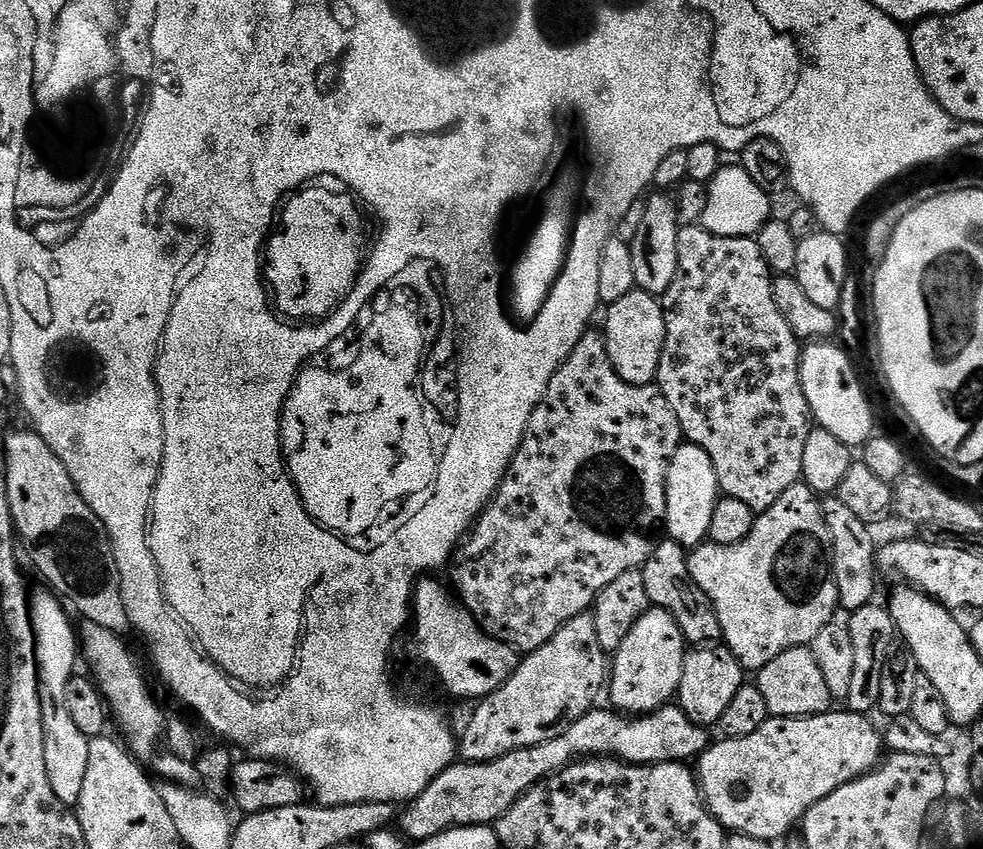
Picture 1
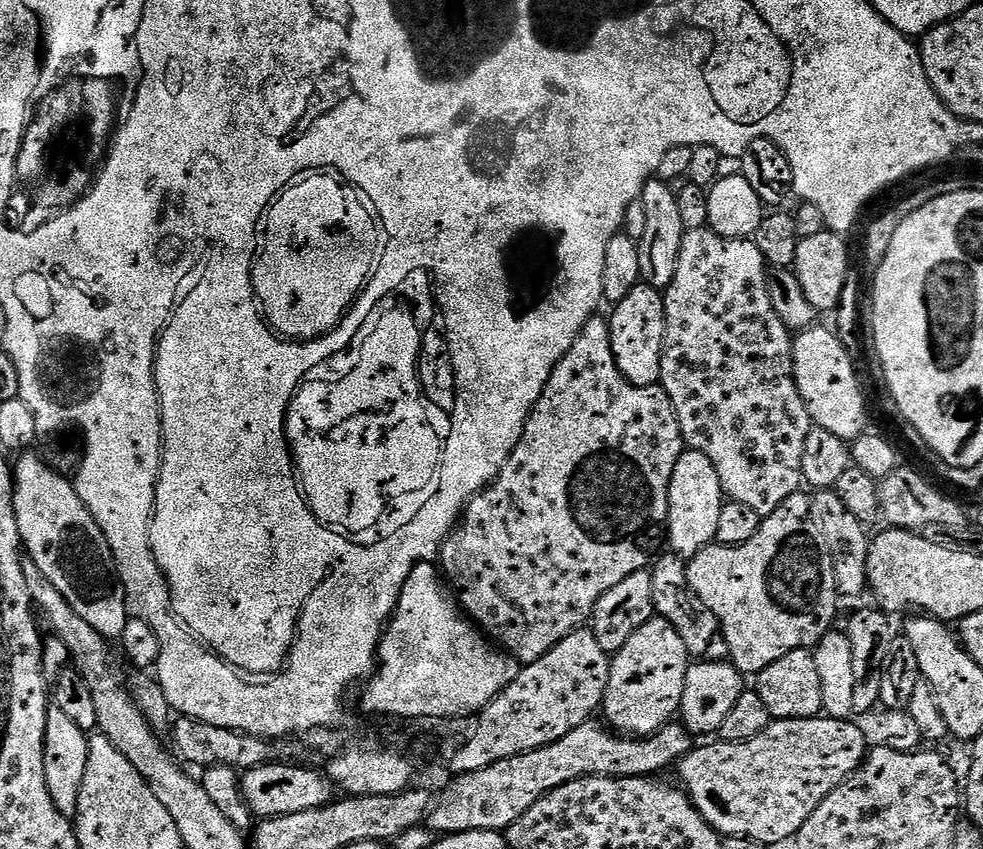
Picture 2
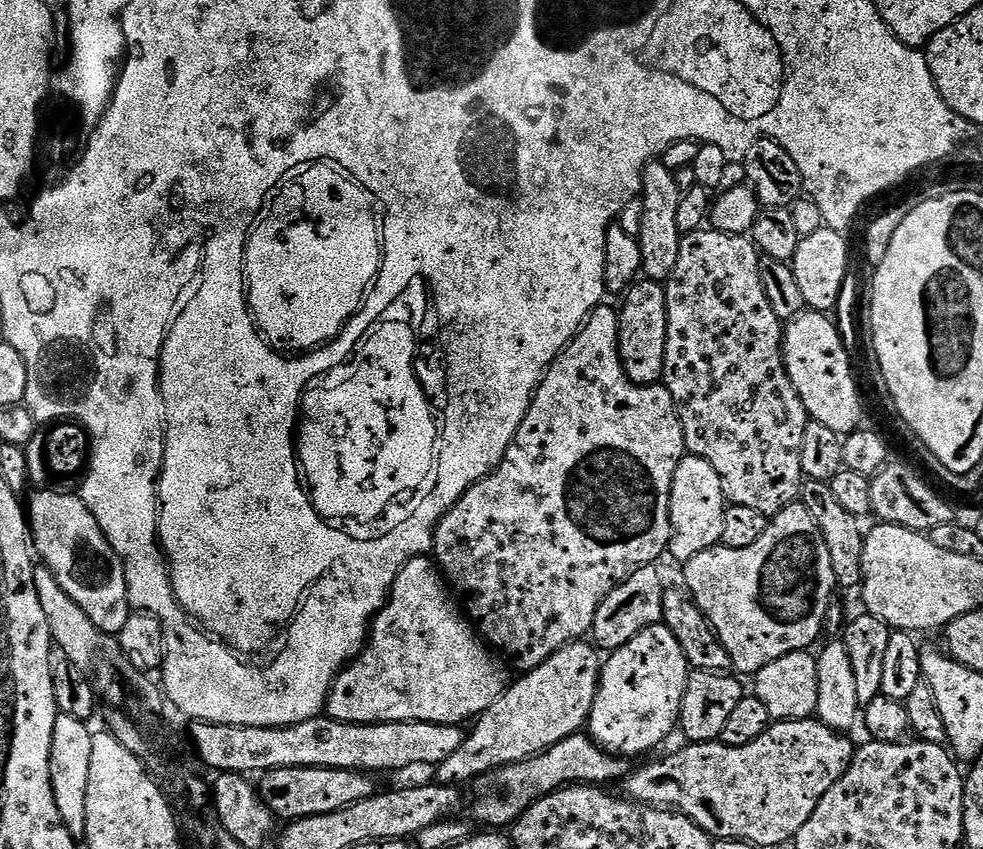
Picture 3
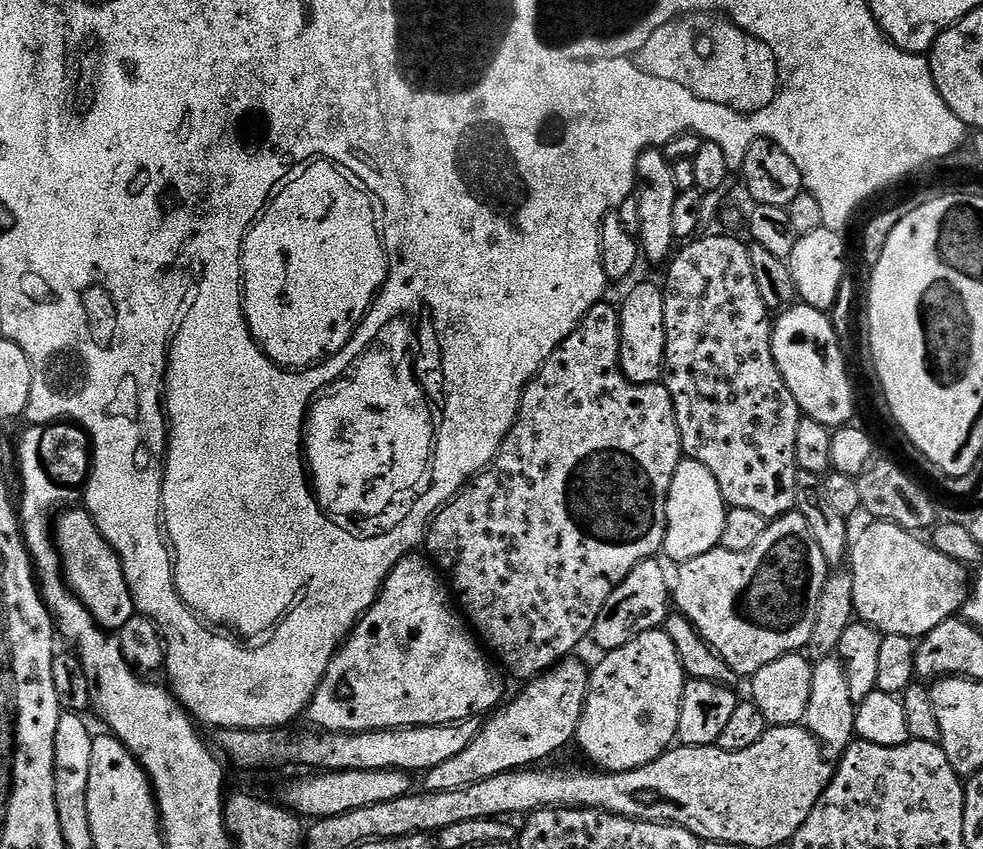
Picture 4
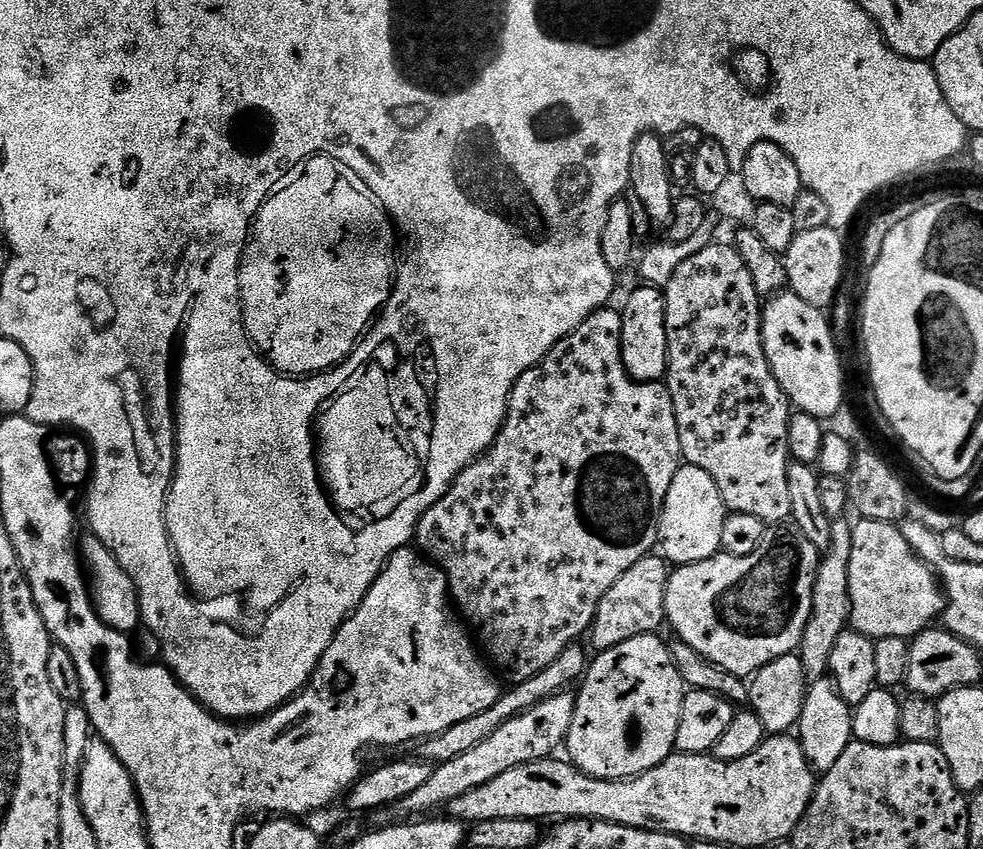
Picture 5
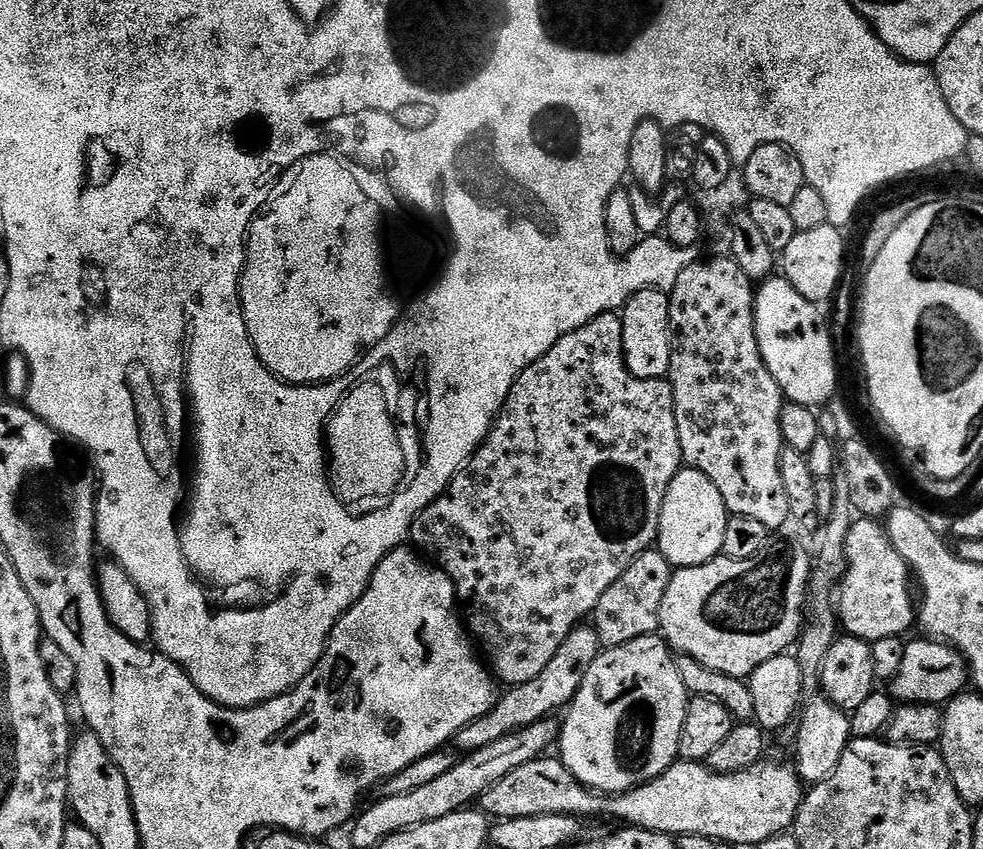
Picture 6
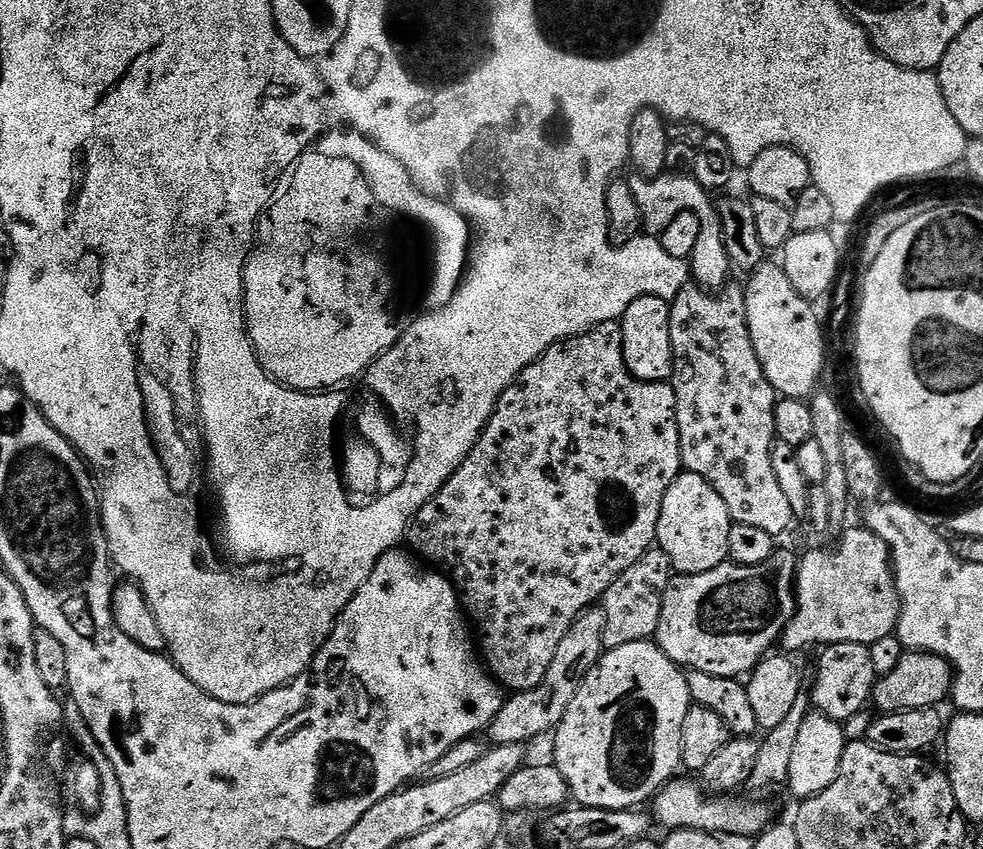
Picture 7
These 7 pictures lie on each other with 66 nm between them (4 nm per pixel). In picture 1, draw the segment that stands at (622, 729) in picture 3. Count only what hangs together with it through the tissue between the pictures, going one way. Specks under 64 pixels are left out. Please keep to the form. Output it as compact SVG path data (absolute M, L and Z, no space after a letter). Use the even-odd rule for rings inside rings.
M649 607L614 653L610 664L611 707L633 716L663 708L680 691L685 655L686 641L676 619L664 608Z

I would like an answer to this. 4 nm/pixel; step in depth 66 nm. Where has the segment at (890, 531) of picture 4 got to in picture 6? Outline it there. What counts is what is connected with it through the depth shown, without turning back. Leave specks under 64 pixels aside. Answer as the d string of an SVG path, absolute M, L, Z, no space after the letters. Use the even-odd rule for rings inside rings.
M856 518L853 519L852 528L849 531L848 542L845 548L845 554L848 556L848 569L845 572L844 579L838 585L838 619L842 625L843 631L850 636L856 636L860 640L873 641L878 638L894 638L895 636L903 637L904 631L908 627L915 625L918 620L918 604L912 601L912 588L914 592L914 580L910 575L910 569L902 558L902 554L898 554L898 550L893 546L892 539L888 536L885 525L877 522L872 518Z

